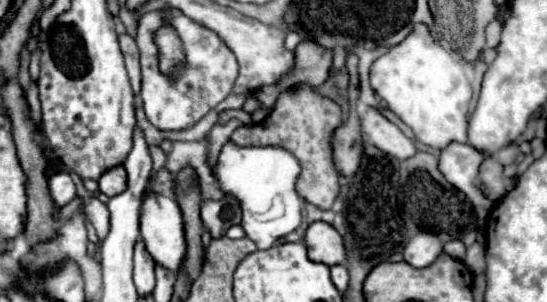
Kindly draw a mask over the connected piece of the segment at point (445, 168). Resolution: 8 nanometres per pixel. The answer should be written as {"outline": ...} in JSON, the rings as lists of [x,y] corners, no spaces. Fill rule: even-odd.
{"outline":[[[450,143],[446,149],[442,149],[438,157],[440,173],[448,179],[448,183],[468,195],[480,217],[486,217],[492,209],[492,201],[488,201],[480,191],[476,191],[476,171],[484,157],[486,155],[476,151],[474,147],[460,143]]]}

